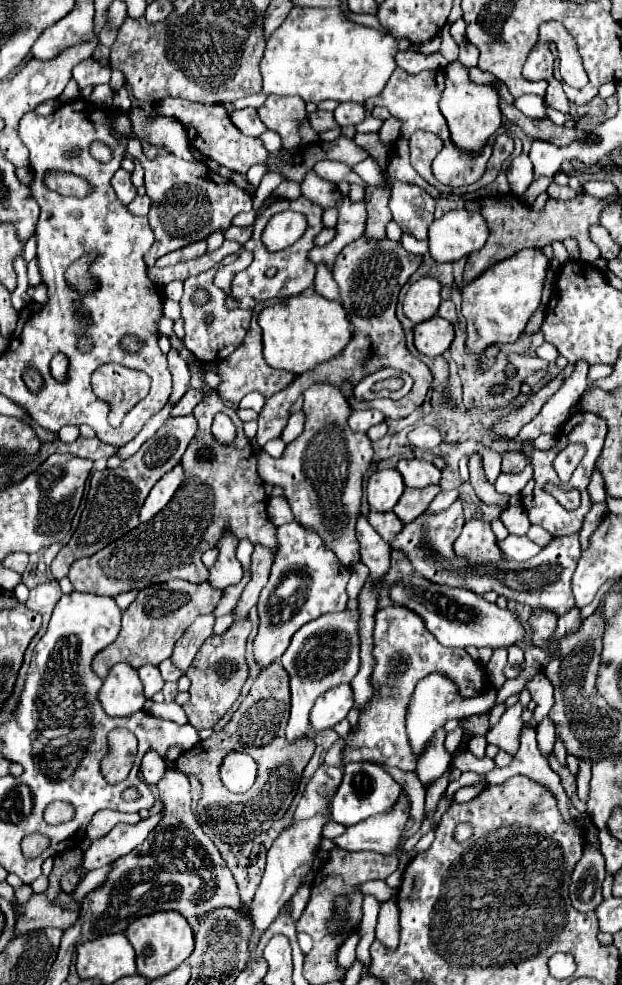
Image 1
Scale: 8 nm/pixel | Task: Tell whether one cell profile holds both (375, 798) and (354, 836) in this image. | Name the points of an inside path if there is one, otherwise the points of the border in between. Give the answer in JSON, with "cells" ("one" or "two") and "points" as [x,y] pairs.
{"cells":"two","points":[[346,828],[357,825],[357,823],[373,815],[391,812],[394,809],[394,804],[397,804],[398,800],[404,795]]}

